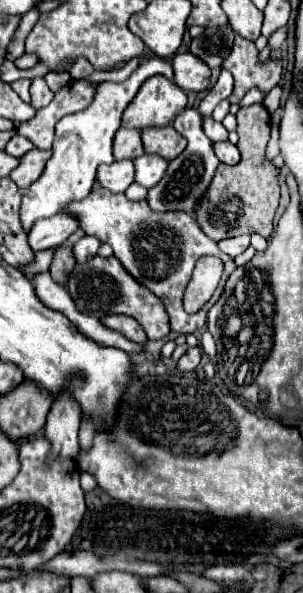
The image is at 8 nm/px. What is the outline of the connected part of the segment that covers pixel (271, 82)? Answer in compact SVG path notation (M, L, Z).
M240 36L234 38L232 50L222 62L222 68L234 74L234 92L228 98L232 104L238 104L254 86L270 92L282 80L282 62L272 58L262 62L258 54L260 52L252 40L244 40Z

